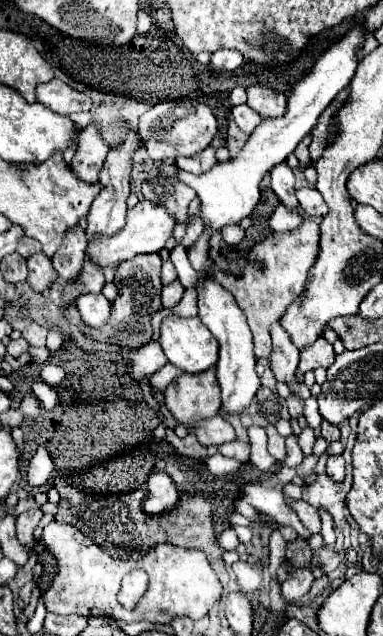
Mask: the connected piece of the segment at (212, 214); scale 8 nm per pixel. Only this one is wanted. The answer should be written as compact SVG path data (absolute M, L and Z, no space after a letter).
M358 26L350 30L338 44L334 44L330 50L326 50L318 62L314 64L312 72L298 80L288 96L288 108L282 118L276 120L262 120L262 124L250 134L246 146L238 152L236 158L230 158L228 162L216 164L212 170L208 170L202 176L196 176L183 170L178 170L177 178L180 182L191 186L196 190L200 202L202 202L202 218L204 224L212 226L212 230L220 230L226 224L238 224L242 218L250 216L254 206L260 200L260 180L270 168L278 162L284 162L290 152L302 142L306 134L316 126L318 116L324 112L324 108L334 100L334 96L348 86L348 82L354 76L354 70L358 66L356 60L356 48L360 48L364 42L364 26Z

